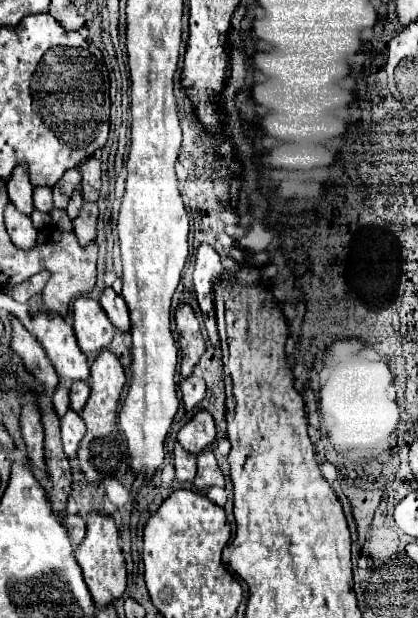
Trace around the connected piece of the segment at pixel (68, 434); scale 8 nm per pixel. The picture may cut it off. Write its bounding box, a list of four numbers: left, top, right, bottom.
[61,407,85,459]

